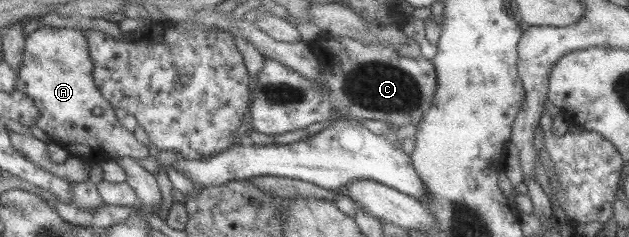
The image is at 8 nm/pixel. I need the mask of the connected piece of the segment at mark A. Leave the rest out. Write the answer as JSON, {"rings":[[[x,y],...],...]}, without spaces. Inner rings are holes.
{"rings":[[[41,25],[27,36],[24,64],[16,89],[34,99],[40,111],[36,126],[49,136],[52,143],[66,149],[69,156],[96,164],[120,156],[132,159],[150,157],[148,146],[118,122],[113,104],[98,88],[94,67],[86,29]],[[94,108],[104,108],[106,112],[94,116]]]}

